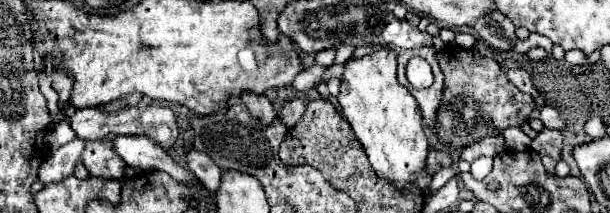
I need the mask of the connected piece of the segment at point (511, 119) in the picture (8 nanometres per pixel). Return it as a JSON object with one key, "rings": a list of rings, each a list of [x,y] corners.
{"rings":[[[446,45],[442,51],[436,51],[436,61],[444,73],[444,95],[440,99],[440,111],[436,111],[438,123],[434,133],[438,143],[444,147],[460,151],[488,135],[502,135],[504,129],[520,127],[524,121],[528,121],[536,109],[532,95],[516,89],[506,79],[500,63],[482,55],[474,47],[462,49],[452,45],[450,49]]]}

